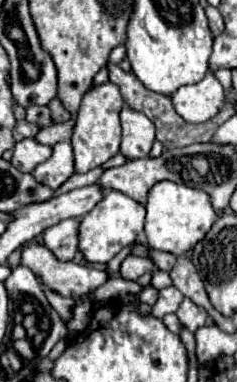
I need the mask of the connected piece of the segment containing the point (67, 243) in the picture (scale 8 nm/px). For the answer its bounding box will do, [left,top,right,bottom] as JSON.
[43,219,79,261]

